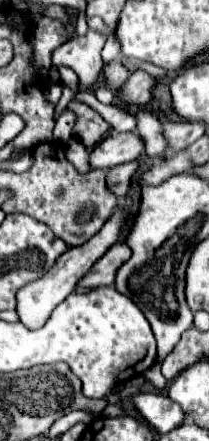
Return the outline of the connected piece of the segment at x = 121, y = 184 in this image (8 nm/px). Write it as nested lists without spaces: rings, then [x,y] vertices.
[[[136,161],[108,169],[108,189],[112,189],[112,193],[116,193],[116,197],[124,197],[128,193],[128,185],[130,185],[130,179],[136,173],[136,169],[138,169]]]

